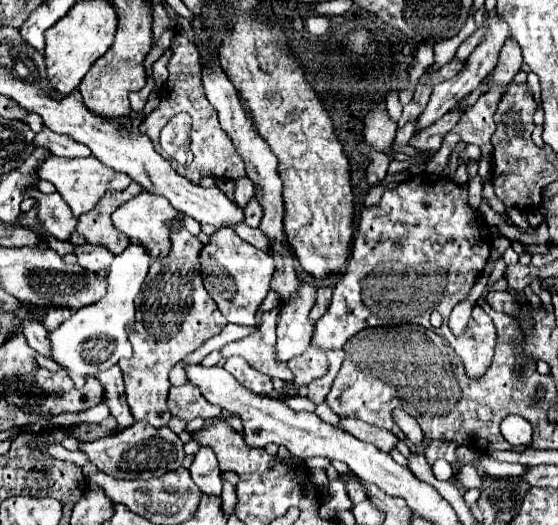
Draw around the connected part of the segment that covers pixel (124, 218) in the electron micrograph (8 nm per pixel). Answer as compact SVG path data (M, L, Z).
M141 192L133 200L125 202L111 216L111 220L113 220L113 226L117 230L121 230L131 242L143 244L149 250L151 260L157 262L157 260L165 260L165 252L169 252L169 234L171 234L171 230L167 228L167 222L171 218L175 218L175 214L177 214L177 210L173 210L173 206L169 206L169 202L165 202L165 198L149 194L149 192Z

